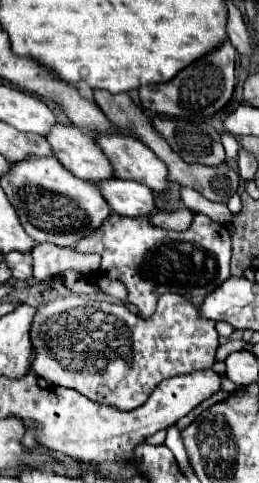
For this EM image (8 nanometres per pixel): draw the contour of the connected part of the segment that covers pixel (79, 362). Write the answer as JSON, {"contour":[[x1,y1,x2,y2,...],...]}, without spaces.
{"contour":[[163,294,157,310,149,320,133,314,125,304,115,304,97,298,57,298,37,308,31,322,31,346,35,350,35,374,63,388,73,388,93,402,115,406,129,412,139,408,161,380,187,374,191,370,211,368,219,346,215,322,203,318,195,304,179,294]]}

